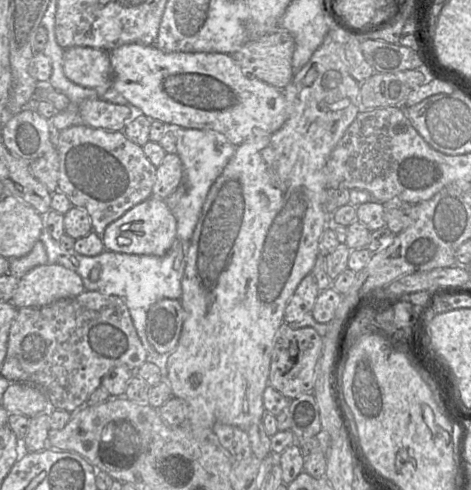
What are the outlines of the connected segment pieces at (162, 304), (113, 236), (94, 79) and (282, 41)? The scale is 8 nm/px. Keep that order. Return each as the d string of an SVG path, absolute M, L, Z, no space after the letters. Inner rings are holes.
M164 298L149 309L146 319L146 335L160 354L170 354L175 350L180 338L185 310L179 299Z
M151 196L110 223L102 234L105 250L136 255L163 256L176 238L177 222L164 199Z
M80 46L66 48L63 71L73 83L95 89L99 97L112 87L110 51Z
M285 30L249 39L233 58L249 78L256 78L277 89L284 89L293 78L293 36Z

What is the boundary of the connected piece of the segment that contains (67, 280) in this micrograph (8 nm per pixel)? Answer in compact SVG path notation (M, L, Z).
M59 264L34 267L18 282L10 303L17 309L44 307L85 291L81 277Z

